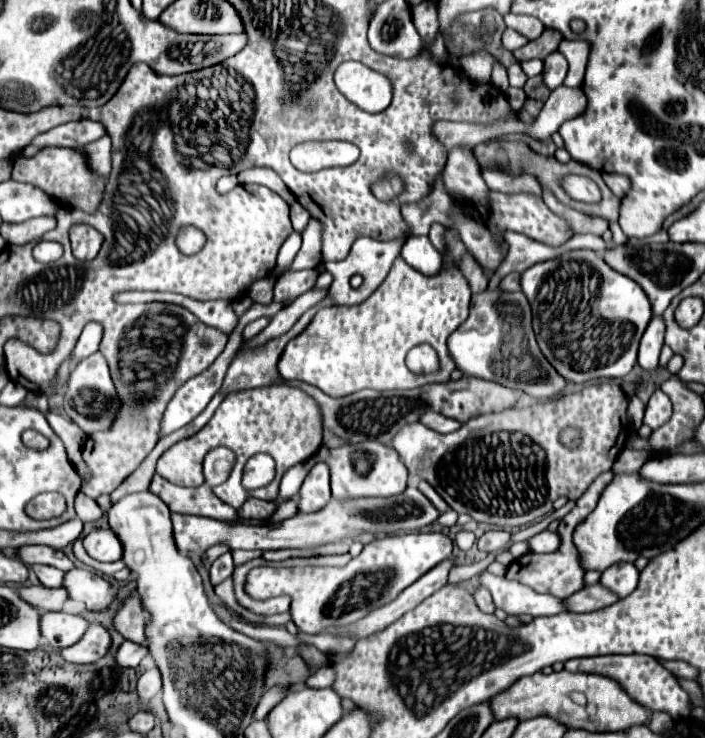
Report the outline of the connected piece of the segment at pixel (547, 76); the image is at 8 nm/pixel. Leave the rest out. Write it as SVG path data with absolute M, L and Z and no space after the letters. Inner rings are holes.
M559 51L551 53L551 55L545 59L545 69L543 69L545 87L547 87L549 91L561 87L565 75L567 75L567 61L565 61L565 57L563 57Z

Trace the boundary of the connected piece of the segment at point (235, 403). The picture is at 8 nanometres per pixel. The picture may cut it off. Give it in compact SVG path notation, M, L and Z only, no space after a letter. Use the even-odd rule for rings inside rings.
M270 385L269 387L239 391L225 397L225 401L211 417L209 425L205 425L193 437L175 443L163 453L157 461L156 472L179 487L201 487L205 483L202 465L205 455L215 447L227 447L235 453L237 459L235 459L229 479L223 485L217 485L213 489L213 493L227 505L241 509L241 505L249 497L273 501L277 497L277 489L279 489L279 481L281 481L283 473L289 467L313 457L317 453L317 449L322 446L322 437L322 417L319 415L319 407L301 389L293 389L293 387L285 387L285 385ZM257 453L267 453L275 459L275 463L277 463L275 479L261 489L247 491L241 485L243 467Z

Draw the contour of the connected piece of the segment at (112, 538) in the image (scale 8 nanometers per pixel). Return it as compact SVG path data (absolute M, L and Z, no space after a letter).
M111 529L91 531L83 539L85 551L97 561L117 561L123 557L123 545Z

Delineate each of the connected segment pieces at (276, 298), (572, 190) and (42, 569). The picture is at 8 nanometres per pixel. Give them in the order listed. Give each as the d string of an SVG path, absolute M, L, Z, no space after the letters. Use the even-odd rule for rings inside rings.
M315 269L305 271L287 271L279 275L273 291L273 303L283 303L283 307L291 305L299 295L311 291L317 283L319 273Z
M567 175L563 181L565 191L577 199L577 201L587 201L587 203L595 203L601 199L601 191L599 187L587 179L587 177L577 177L577 175Z
M33 565L33 571L39 577L41 585L45 585L45 587L63 587L63 577L65 577L63 571L59 571L55 567L49 567L49 565Z

